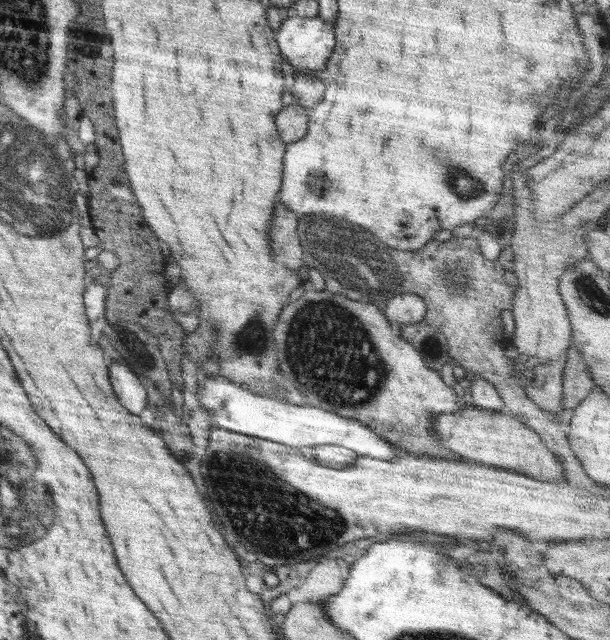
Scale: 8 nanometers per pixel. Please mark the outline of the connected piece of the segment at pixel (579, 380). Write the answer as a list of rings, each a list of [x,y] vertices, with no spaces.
[[[575,344],[567,350],[567,364],[563,374],[563,409],[574,409],[591,391],[594,382],[586,372],[586,361],[575,348]]]

